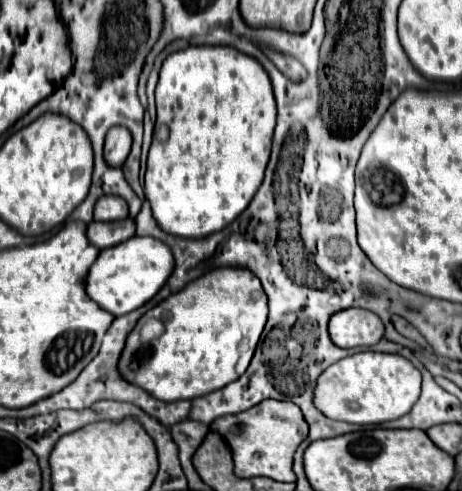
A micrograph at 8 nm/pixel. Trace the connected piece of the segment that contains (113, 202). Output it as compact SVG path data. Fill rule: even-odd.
M103 195L95 203L93 219L95 221L117 221L117 219L125 219L127 215L129 215L129 209L127 209L127 201L123 201L123 197Z

